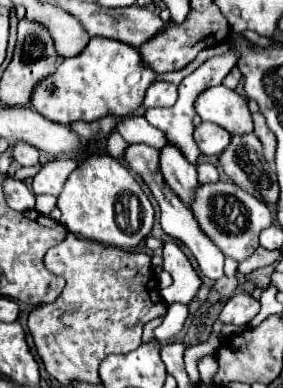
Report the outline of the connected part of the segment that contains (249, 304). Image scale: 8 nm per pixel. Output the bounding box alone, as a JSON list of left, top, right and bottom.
[220,292,260,324]

